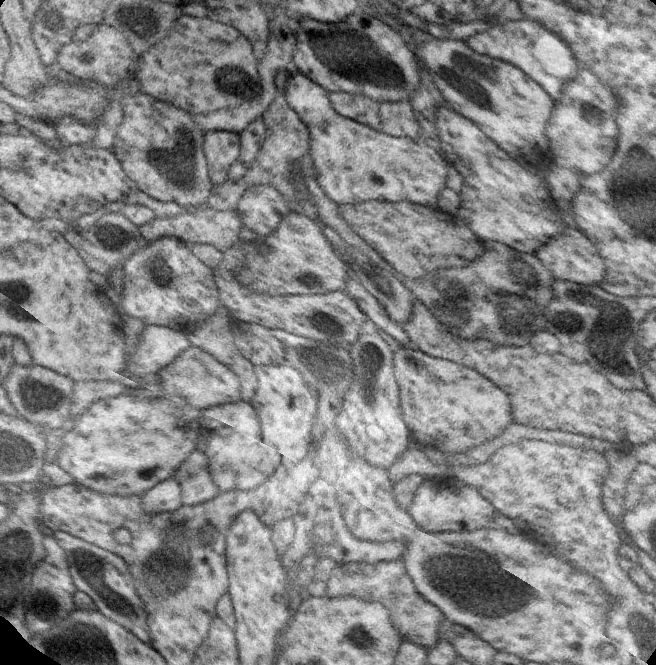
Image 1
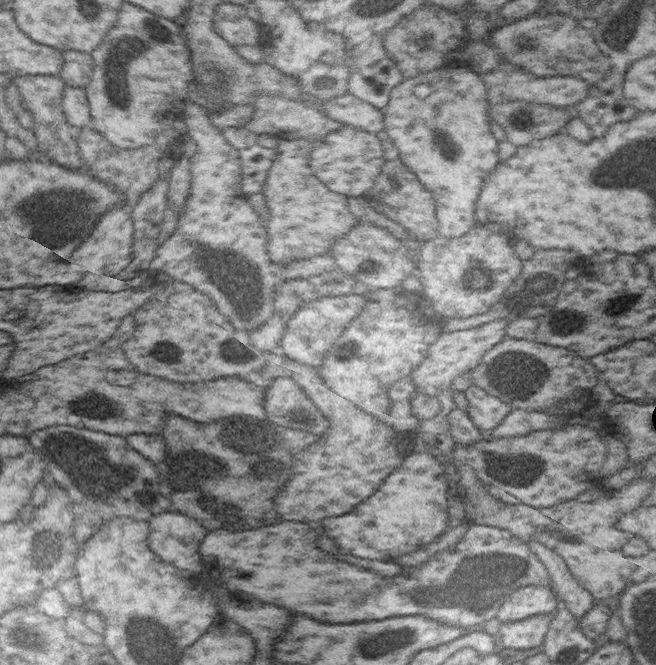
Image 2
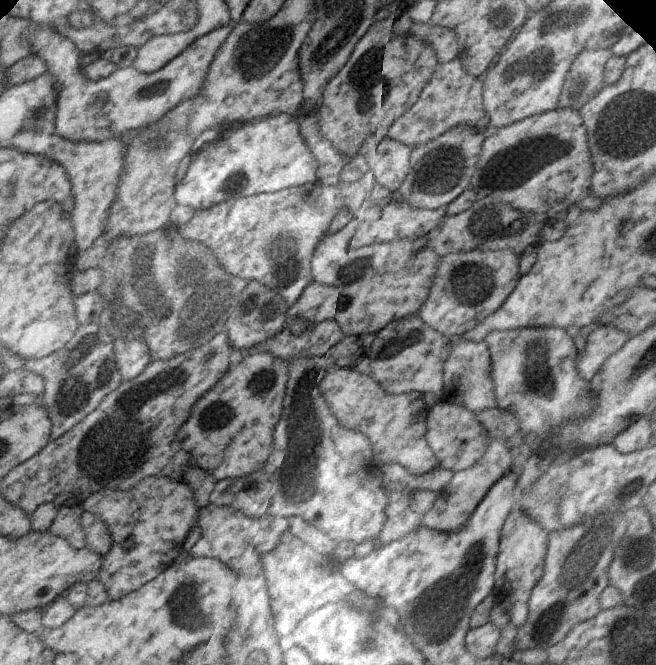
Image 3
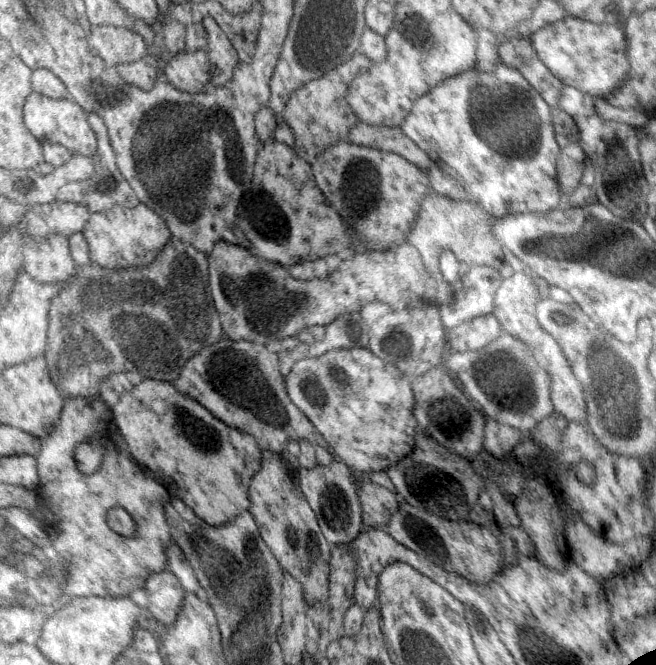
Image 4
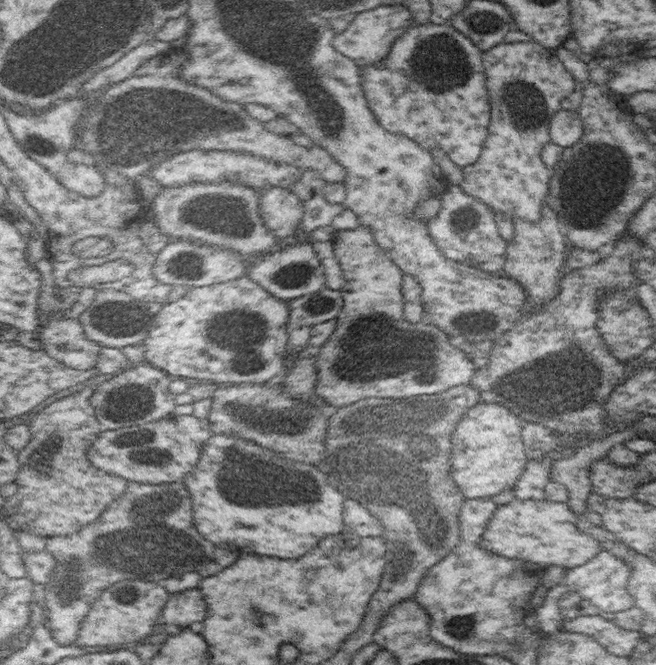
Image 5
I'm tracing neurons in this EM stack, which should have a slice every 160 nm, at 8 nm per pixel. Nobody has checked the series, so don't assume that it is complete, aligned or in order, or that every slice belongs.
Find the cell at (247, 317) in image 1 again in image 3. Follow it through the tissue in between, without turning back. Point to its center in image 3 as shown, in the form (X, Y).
(318, 302)

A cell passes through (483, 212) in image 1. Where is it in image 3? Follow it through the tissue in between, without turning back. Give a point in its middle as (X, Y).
(255, 73)

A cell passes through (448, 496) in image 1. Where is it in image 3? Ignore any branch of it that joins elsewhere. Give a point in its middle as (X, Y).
(254, 657)

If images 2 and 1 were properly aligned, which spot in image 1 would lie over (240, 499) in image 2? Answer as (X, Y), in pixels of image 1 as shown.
(498, 262)

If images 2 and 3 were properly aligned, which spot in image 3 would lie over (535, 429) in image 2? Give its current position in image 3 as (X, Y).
(410, 110)

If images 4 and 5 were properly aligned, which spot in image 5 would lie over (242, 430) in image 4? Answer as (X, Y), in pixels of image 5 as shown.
(233, 443)

